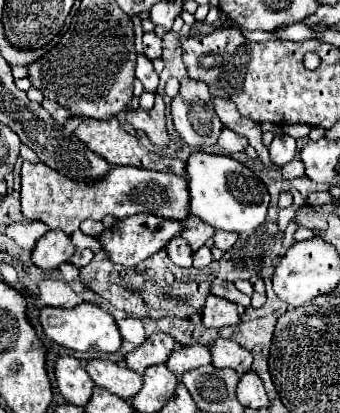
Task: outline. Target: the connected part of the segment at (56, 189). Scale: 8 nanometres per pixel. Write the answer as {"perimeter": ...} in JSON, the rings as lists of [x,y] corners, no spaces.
{"perimeter":[[[23,162],[21,168],[21,212],[27,220],[39,220],[49,226],[49,230],[63,230],[73,234],[85,218],[101,220],[105,214],[117,220],[129,218],[139,212],[157,214],[161,218],[187,222],[189,216],[189,186],[185,178],[175,174],[161,174],[145,168],[117,166],[97,184],[79,184],[65,178],[63,174],[51,170],[45,164]]]}

